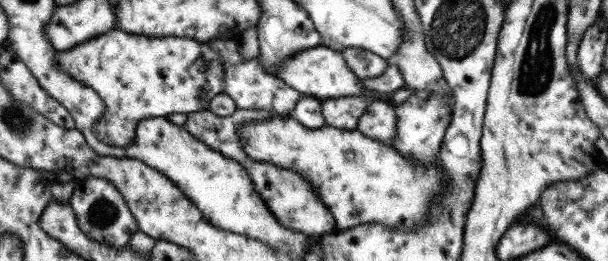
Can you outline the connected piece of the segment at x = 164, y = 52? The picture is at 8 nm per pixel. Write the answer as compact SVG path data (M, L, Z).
M117 28L111 29L98 35L97 37L88 39L79 45L74 45L72 49L67 51L60 51L55 55L55 62L58 64L58 68L62 69L63 73L67 73L69 77L73 77L75 81L78 81L81 85L91 88L103 101L106 110L104 115L96 121L92 126L92 130L95 132L96 138L102 141L104 144L112 145L118 148L127 147L128 143L134 137L134 129L138 121L145 120L152 117L166 117L171 113L191 113L199 110L205 110L208 107L209 100L218 93L222 92L223 87L223 68L220 62L220 55L213 49L209 49L205 43L197 43L197 41L191 41L191 39L183 39L183 37L159 37L159 39L153 39L153 37L131 35L124 31L119 31Z

